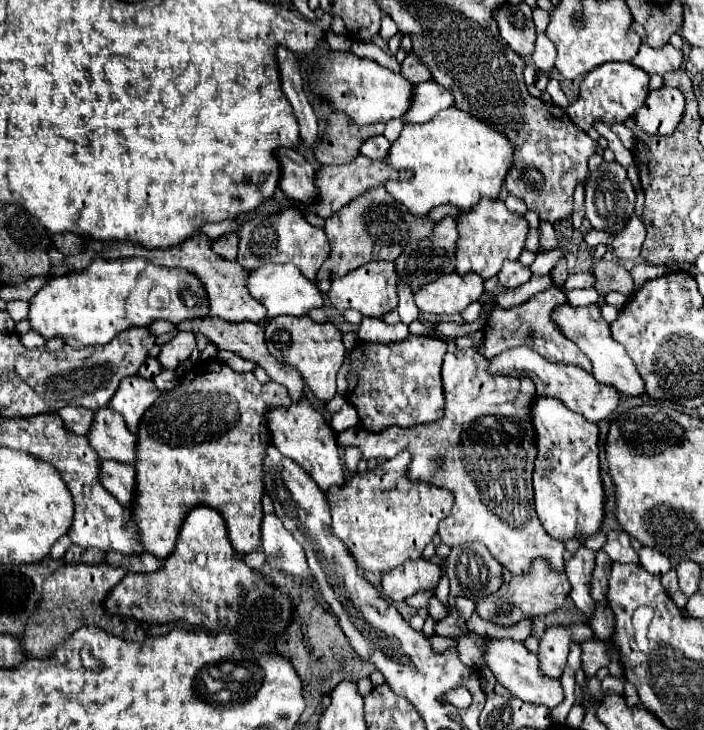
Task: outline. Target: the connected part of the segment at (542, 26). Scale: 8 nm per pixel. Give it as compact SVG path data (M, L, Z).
M534 8L532 18L537 33L545 32L550 21L550 13L541 8Z

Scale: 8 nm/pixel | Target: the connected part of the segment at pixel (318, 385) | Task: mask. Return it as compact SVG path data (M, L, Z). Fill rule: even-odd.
M291 315L271 317L265 325L265 343L275 359L295 367L303 375L317 399L331 401L335 397L335 375L343 363L345 345L343 333L333 323L315 323L311 317Z

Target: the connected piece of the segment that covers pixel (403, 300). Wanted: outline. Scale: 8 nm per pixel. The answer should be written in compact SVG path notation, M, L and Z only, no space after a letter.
M399 283L399 307L397 307L397 313L401 315L401 323L405 323L405 325L413 323L417 319L417 315L419 315L419 309L417 309L417 305L413 301L413 291L411 291L409 285L403 285L403 283Z

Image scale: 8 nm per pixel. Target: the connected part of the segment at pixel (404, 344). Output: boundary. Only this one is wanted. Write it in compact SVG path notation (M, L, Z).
M411 335L405 341L391 343L391 359L363 359L363 351L375 347L373 343L359 343L353 353L353 371L355 377L349 377L349 389L347 389L347 401L353 403L353 407L359 413L361 427L367 431L379 433L381 429L389 425L399 425L399 427L411 427L411 425L421 425L421 423L431 423L443 417L443 385L439 381L439 369L443 363L445 355L445 343L437 337L417 337Z

